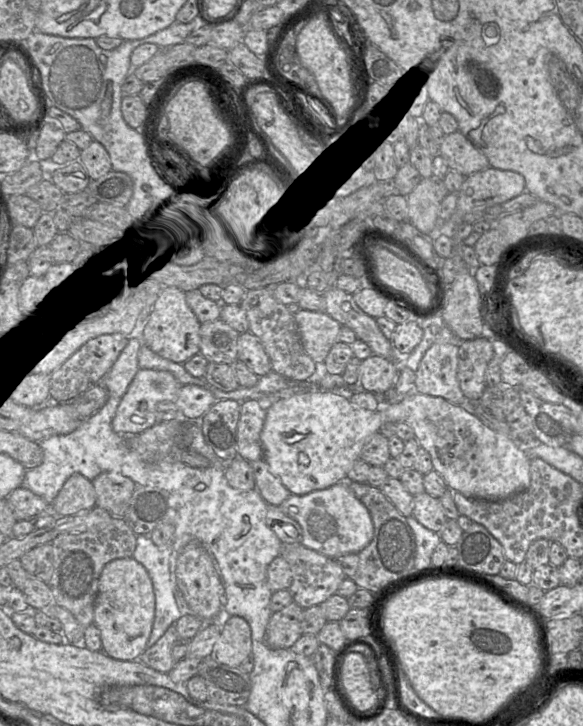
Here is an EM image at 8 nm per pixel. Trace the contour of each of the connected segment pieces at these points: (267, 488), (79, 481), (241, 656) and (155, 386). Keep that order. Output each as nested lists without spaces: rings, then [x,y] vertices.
[[[264,459],[249,464],[254,473],[256,490],[268,505],[279,506],[291,495],[281,481],[270,472]]]
[[[73,473],[51,504],[51,512],[56,516],[70,516],[96,506],[96,494],[92,482]]]
[[[240,616],[227,618],[210,657],[230,667],[239,667],[251,654],[250,625]]]
[[[140,368],[117,408],[112,420],[113,430],[122,436],[134,436],[151,428],[159,422],[157,404],[175,401],[181,387],[181,383],[169,371]]]

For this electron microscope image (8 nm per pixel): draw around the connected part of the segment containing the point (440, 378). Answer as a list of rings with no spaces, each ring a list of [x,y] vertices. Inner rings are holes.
[[[433,343],[415,371],[414,392],[465,404],[458,381],[458,349],[459,344]]]

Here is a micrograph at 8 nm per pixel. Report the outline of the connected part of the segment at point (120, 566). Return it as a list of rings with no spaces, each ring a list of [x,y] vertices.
[[[135,559],[107,563],[99,577],[93,624],[99,629],[102,651],[118,660],[138,660],[147,649],[155,617],[155,595],[147,570]]]

